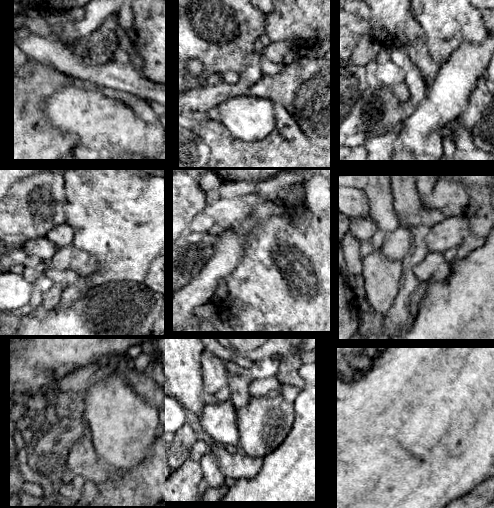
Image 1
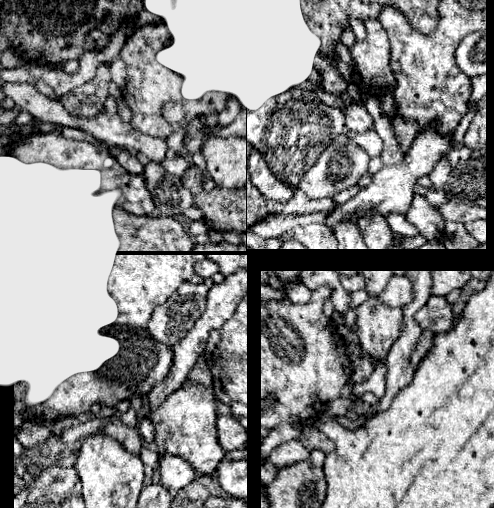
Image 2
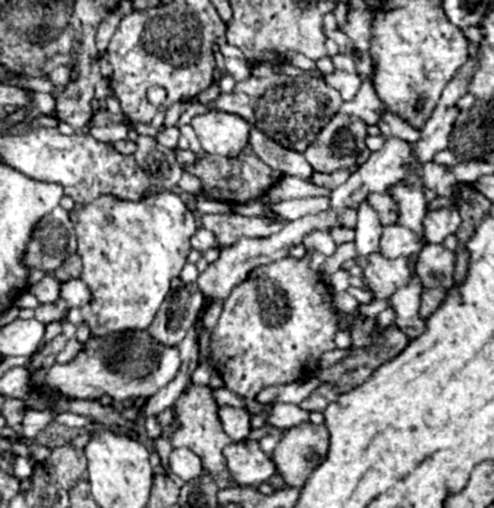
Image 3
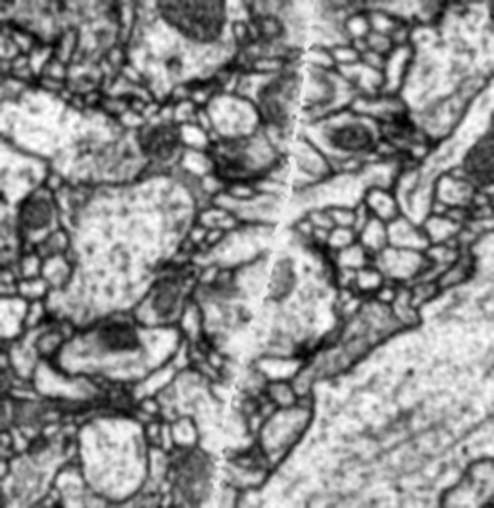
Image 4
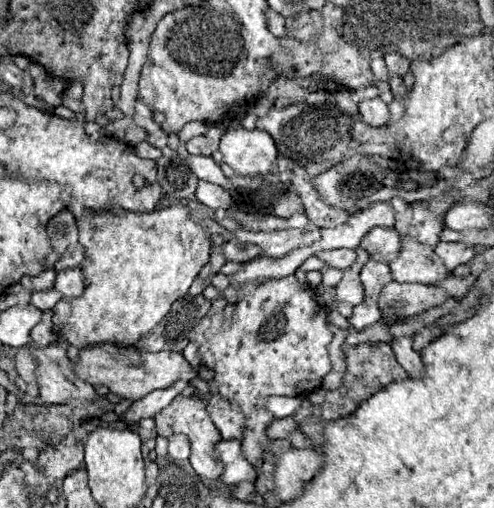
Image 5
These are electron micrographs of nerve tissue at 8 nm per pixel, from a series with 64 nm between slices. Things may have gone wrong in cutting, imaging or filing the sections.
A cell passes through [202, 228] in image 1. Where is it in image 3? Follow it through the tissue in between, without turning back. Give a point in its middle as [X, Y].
[203, 240]

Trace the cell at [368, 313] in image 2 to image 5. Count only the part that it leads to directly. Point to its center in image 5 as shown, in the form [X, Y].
[410, 299]

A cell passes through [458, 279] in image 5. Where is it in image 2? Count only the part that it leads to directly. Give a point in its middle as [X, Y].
[438, 314]

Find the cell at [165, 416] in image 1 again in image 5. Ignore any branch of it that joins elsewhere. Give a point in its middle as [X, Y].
[179, 448]

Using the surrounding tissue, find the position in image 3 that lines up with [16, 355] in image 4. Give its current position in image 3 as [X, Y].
[30, 373]

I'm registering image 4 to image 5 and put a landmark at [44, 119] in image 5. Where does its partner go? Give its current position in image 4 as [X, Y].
[28, 91]

